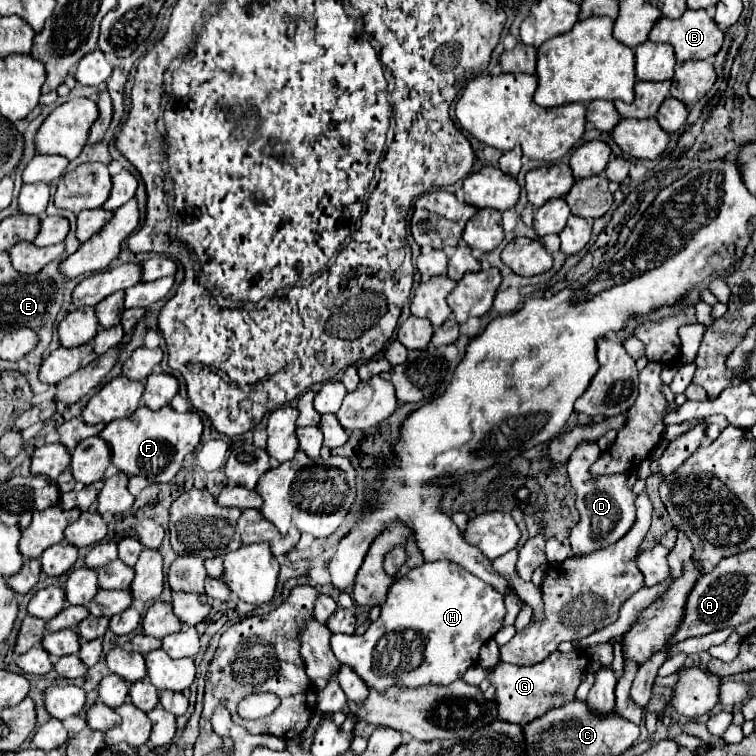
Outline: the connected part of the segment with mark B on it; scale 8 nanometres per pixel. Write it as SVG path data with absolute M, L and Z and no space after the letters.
M686 10L676 20L662 16L648 38L670 44L678 62L686 62L710 60L720 50L724 34L706 10Z

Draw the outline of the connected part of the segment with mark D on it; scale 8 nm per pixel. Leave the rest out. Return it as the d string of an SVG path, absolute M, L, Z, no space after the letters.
M582 444L568 462L568 476L572 482L572 488L576 492L576 508L580 512L580 522L570 532L570 544L572 552L576 556L590 554L598 548L604 548L606 544L614 544L632 528L636 520L636 506L632 496L632 480L636 480L636 474L608 474L608 476L592 476L590 466L598 460L600 448L596 444Z

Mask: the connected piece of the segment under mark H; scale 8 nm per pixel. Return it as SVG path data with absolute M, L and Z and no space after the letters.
M436 560L412 568L404 578L394 580L388 588L386 602L380 606L378 620L372 622L362 636L332 634L330 648L342 664L352 666L370 688L380 688L380 692L392 686L394 680L404 686L450 684L452 680L462 678L470 666L478 664L478 650L504 626L504 614L504 596L494 586L454 562Z

